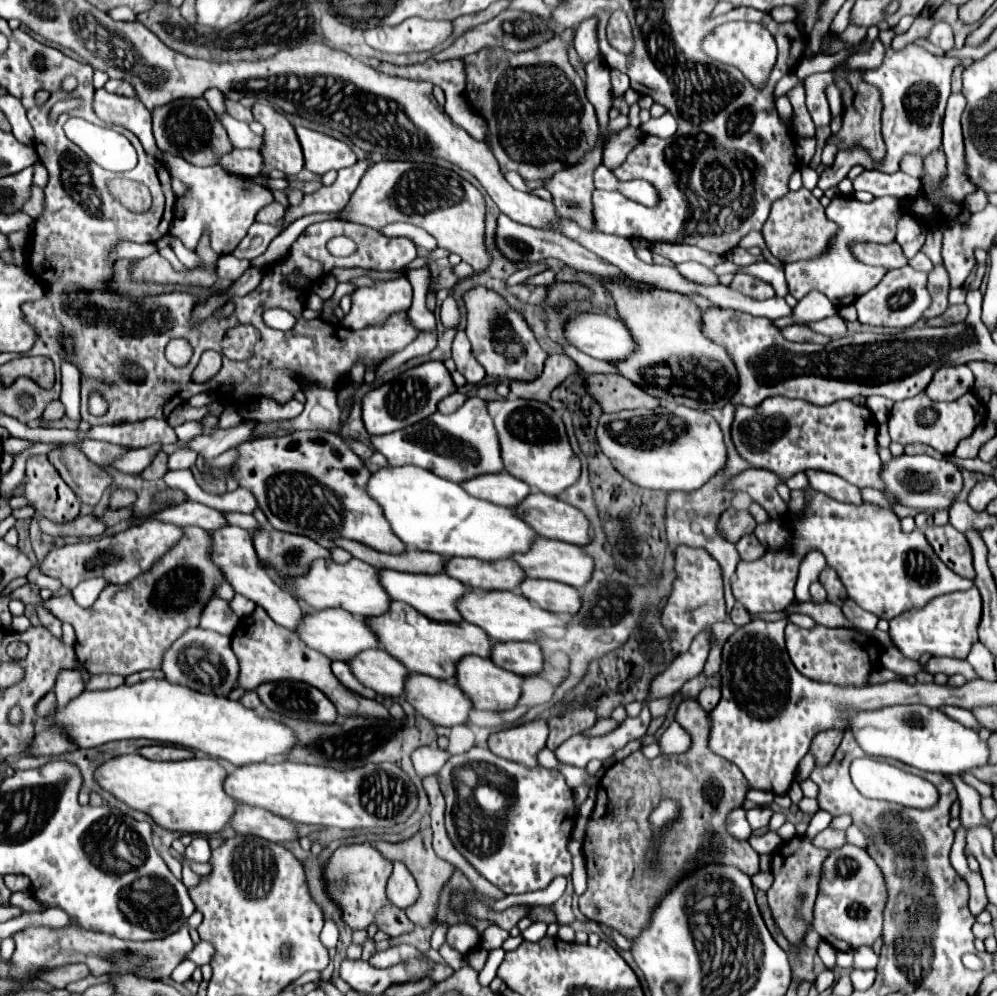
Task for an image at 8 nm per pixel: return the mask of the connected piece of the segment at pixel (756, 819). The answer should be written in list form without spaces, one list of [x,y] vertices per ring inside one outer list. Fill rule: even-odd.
[[[754,807],[748,811],[748,821],[752,825],[752,829],[760,829],[760,827],[766,827],[770,823],[770,817],[772,817],[772,809],[770,807]]]

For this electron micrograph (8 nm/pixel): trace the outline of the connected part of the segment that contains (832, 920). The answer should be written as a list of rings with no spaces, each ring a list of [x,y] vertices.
[[[842,845],[830,851],[824,859],[818,897],[814,905],[814,929],[834,949],[856,949],[860,945],[872,945],[882,937],[882,911],[886,905],[886,885],[880,867],[868,857],[868,853],[856,845]]]

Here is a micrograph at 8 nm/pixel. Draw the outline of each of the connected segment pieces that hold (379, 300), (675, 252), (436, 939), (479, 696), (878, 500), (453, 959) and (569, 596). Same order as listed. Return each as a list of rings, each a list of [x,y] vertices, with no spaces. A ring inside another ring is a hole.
[[[406,277],[396,281],[376,281],[374,287],[360,287],[352,295],[352,309],[342,319],[342,327],[358,331],[382,325],[390,315],[410,309],[412,285]]]
[[[650,241],[648,249],[656,255],[662,255],[670,259],[672,263],[682,263],[682,261],[698,261],[712,269],[718,263],[724,263],[724,257],[718,257],[714,253],[708,253],[696,245],[684,245],[684,243],[670,243],[670,241]]]
[[[440,921],[440,923],[438,923],[438,927],[434,929],[434,933],[432,933],[432,947],[434,947],[434,949],[438,949],[438,947],[444,943],[448,927],[450,927],[450,925],[448,925],[446,921]]]
[[[464,657],[460,663],[456,663],[456,681],[464,695],[472,701],[474,709],[488,709],[488,711],[506,711],[512,709],[520,695],[522,695],[522,677],[514,675],[512,671],[506,671],[498,667],[492,659],[482,657]]]
[[[864,487],[864,489],[860,489],[860,495],[862,495],[862,499],[868,501],[868,503],[876,503],[876,505],[890,507],[890,501],[888,501],[878,489],[868,489],[868,487]]]
[[[442,945],[440,949],[438,949],[438,953],[444,957],[444,961],[452,967],[452,969],[460,969],[460,967],[464,967],[464,965],[468,965],[468,961],[466,961],[466,957],[464,955],[458,955],[450,945]]]
[[[524,579],[520,583],[520,595],[538,607],[552,613],[576,613],[580,609],[580,593],[558,581],[544,579]]]

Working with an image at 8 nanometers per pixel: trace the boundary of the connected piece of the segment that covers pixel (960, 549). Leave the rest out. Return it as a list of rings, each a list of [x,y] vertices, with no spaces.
[[[930,525],[924,529],[924,533],[930,545],[936,549],[936,555],[940,555],[950,569],[974,581],[976,571],[972,565],[972,547],[964,537],[964,533],[956,531],[952,525],[944,525],[944,527]]]

